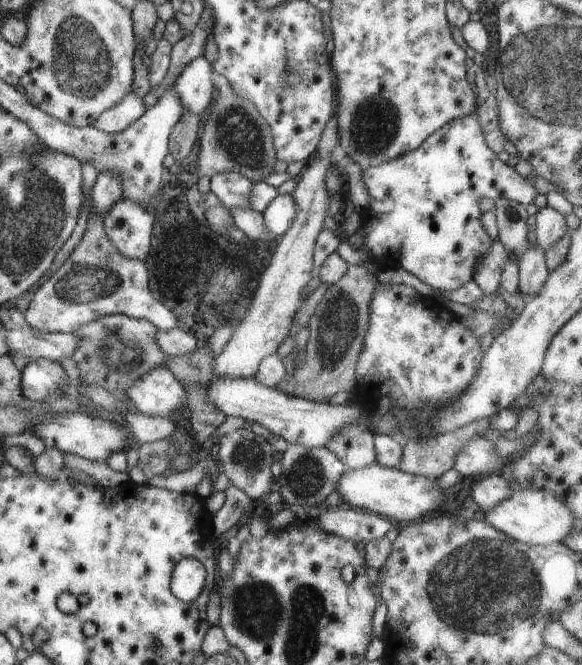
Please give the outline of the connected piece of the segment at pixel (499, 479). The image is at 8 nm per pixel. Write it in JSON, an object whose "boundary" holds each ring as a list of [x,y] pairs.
{"boundary":[[[496,474],[483,476],[479,480],[475,480],[472,488],[474,502],[480,507],[482,512],[488,512],[498,502],[502,502],[504,498],[514,494],[510,484],[510,478],[507,476],[497,476]]]}

